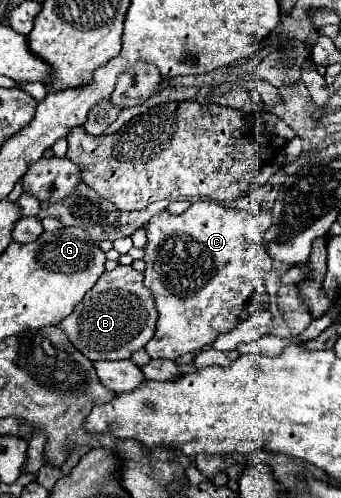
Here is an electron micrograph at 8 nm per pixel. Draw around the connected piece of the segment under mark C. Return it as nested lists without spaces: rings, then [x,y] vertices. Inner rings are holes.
[[[214,201],[192,203],[182,215],[172,215],[168,209],[164,209],[156,213],[146,227],[148,243],[144,247],[144,285],[154,295],[158,323],[154,337],[144,349],[152,359],[178,359],[184,353],[196,353],[204,345],[214,343],[220,333],[226,333],[240,323],[242,311],[270,273],[266,267],[262,267],[264,231],[258,227],[258,221],[252,213],[224,207]]]

